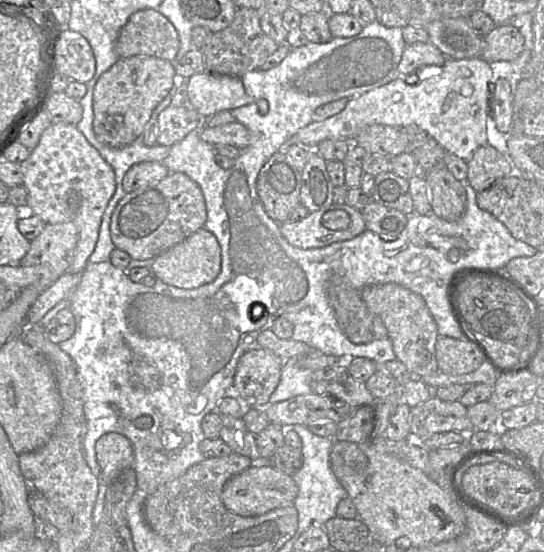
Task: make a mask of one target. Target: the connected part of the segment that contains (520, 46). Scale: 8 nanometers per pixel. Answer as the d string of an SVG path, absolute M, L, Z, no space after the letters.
M512 25L496 26L483 36L483 39L484 49L481 58L489 64L500 60L512 61L524 49L524 37Z

